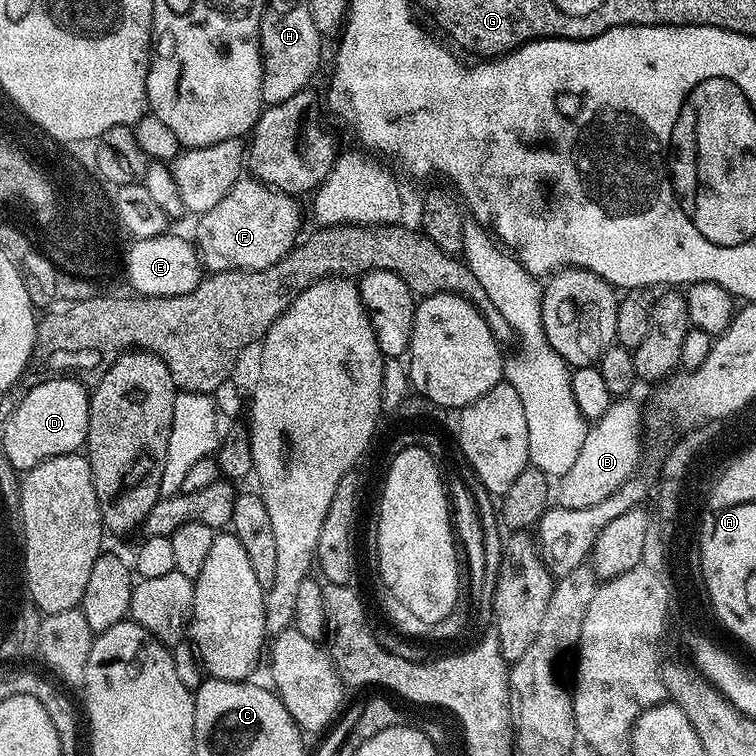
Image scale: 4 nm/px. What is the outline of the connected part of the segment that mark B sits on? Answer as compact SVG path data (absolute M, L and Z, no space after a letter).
M632 398L613 399L610 410L606 410L606 414L602 414L602 418L589 427L586 442L582 442L582 450L578 450L574 466L570 466L570 470L559 477L559 507L589 508L610 498L610 494L630 480L637 457L636 432L641 424L640 408Z

